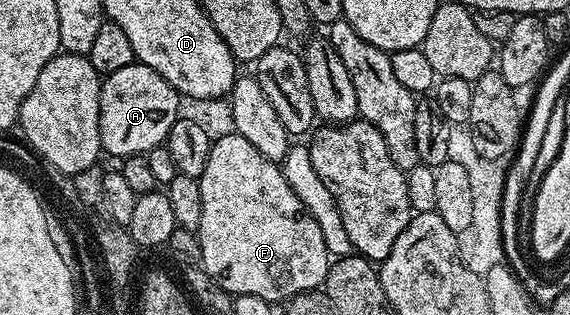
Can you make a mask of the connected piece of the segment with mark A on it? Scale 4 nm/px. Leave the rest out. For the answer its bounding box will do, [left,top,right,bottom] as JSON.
[101,61,181,155]

